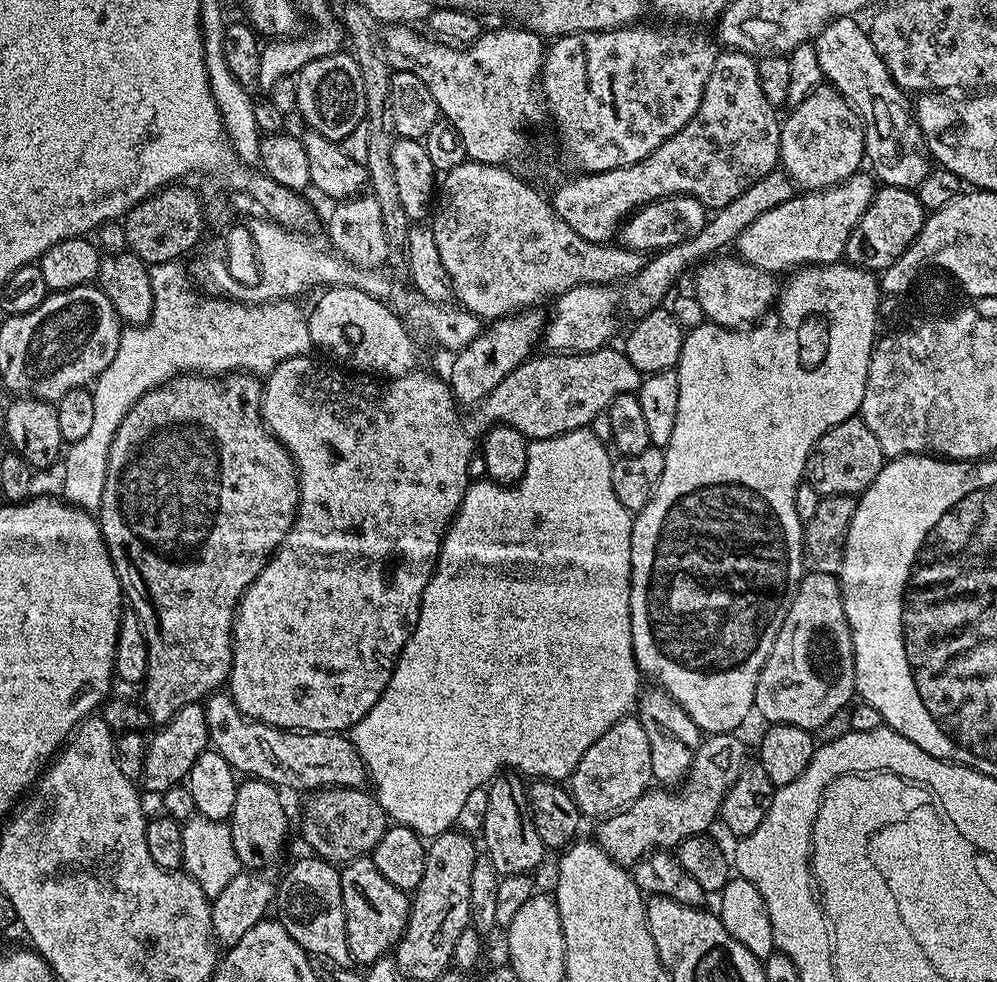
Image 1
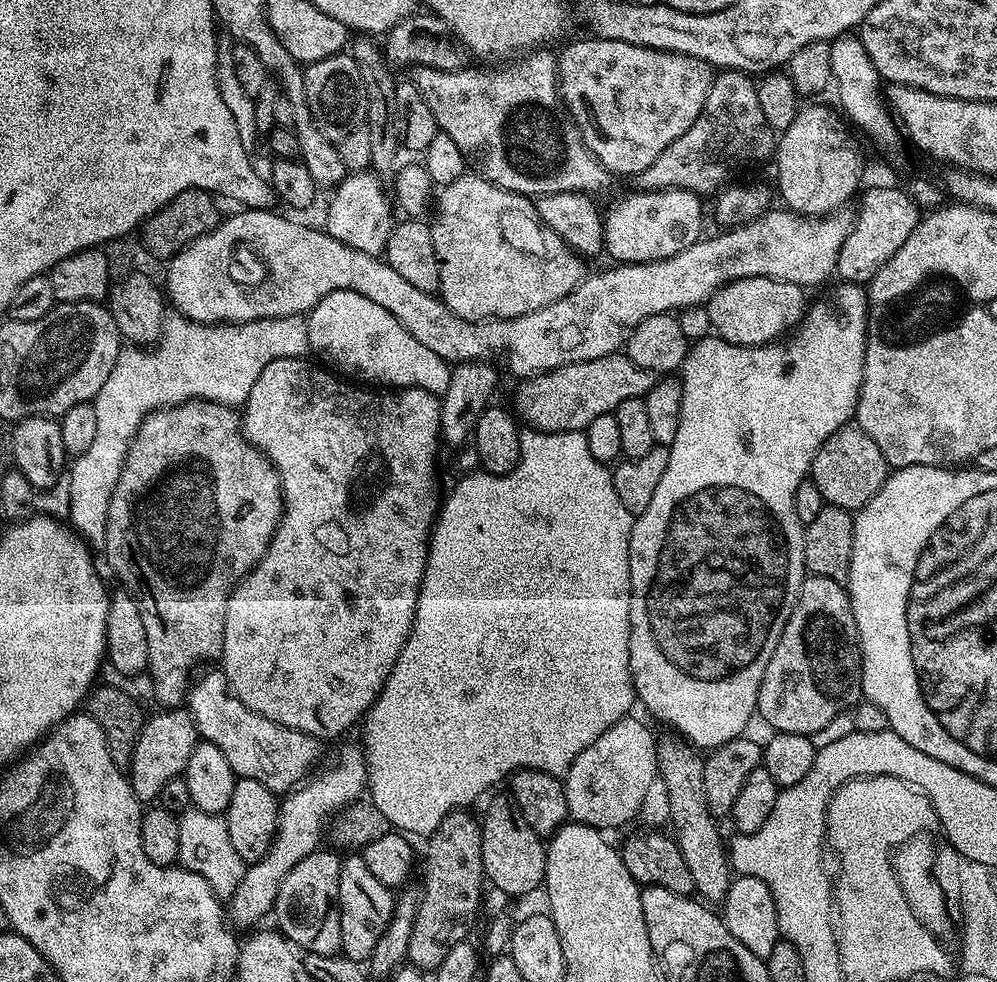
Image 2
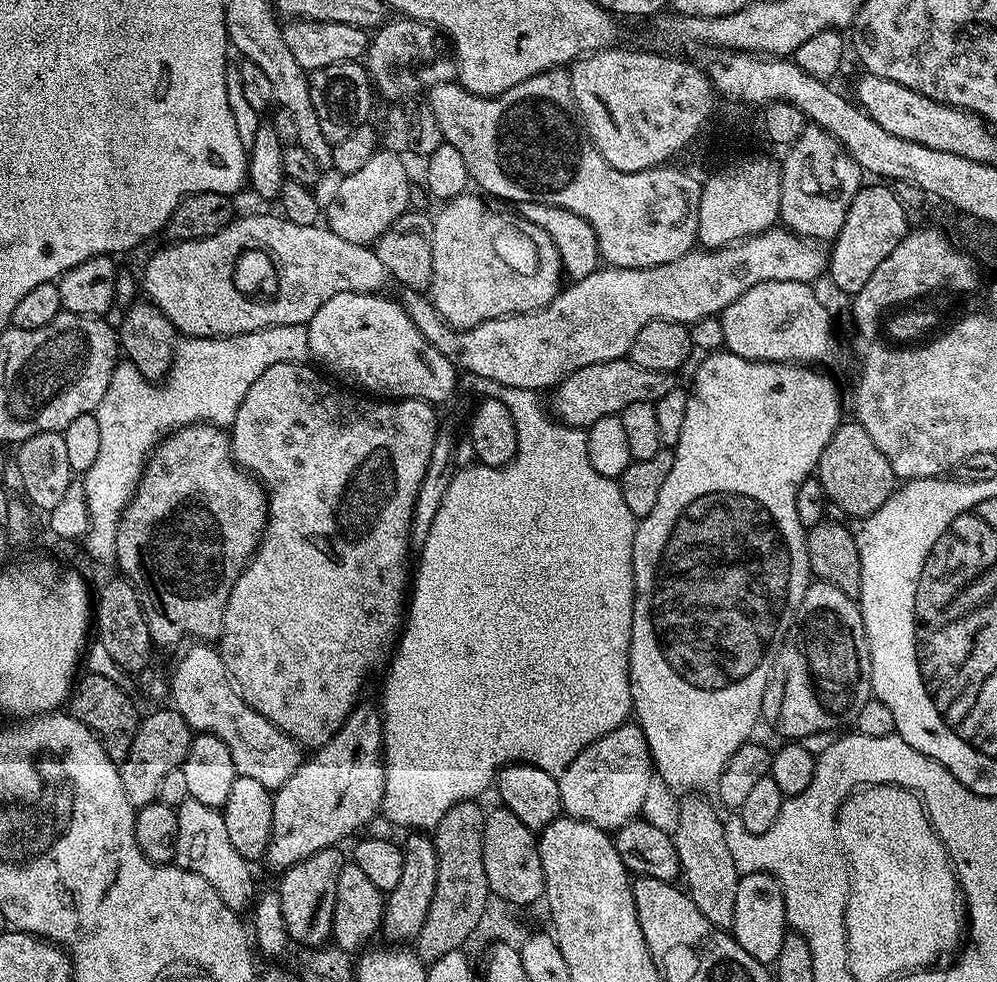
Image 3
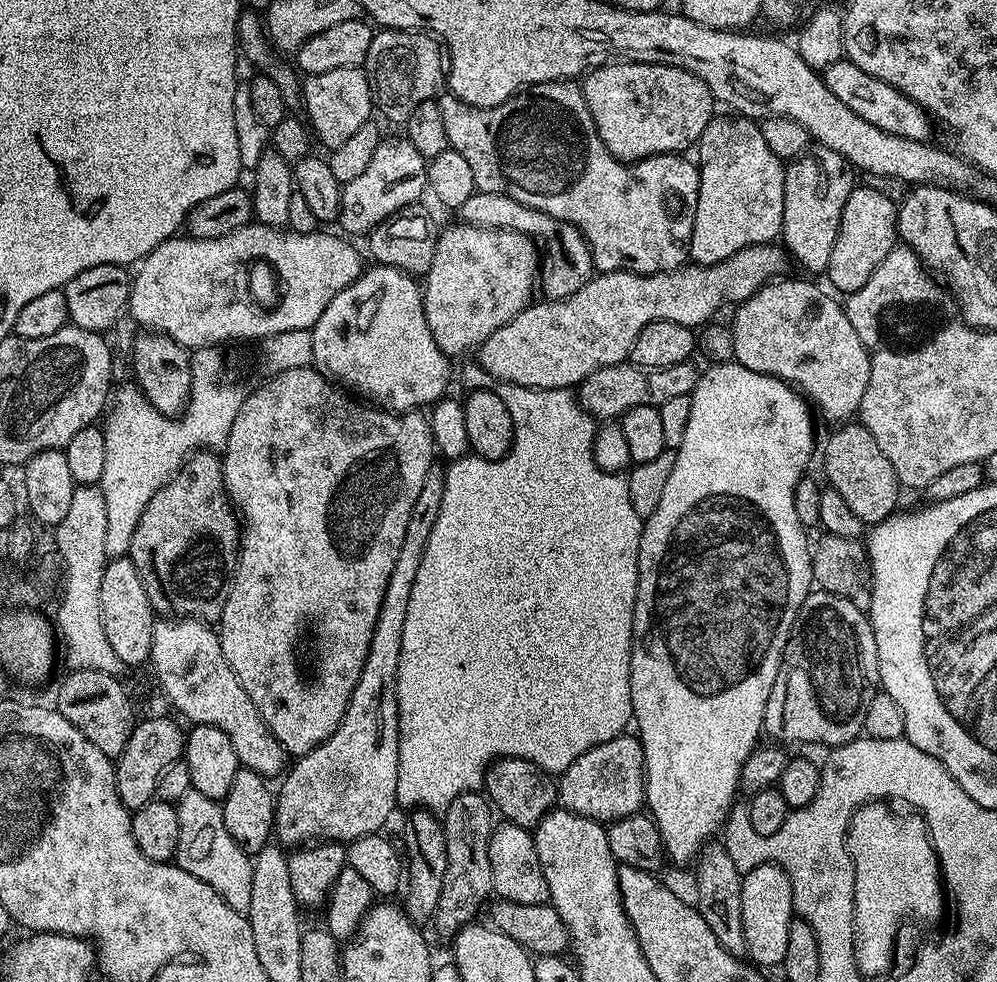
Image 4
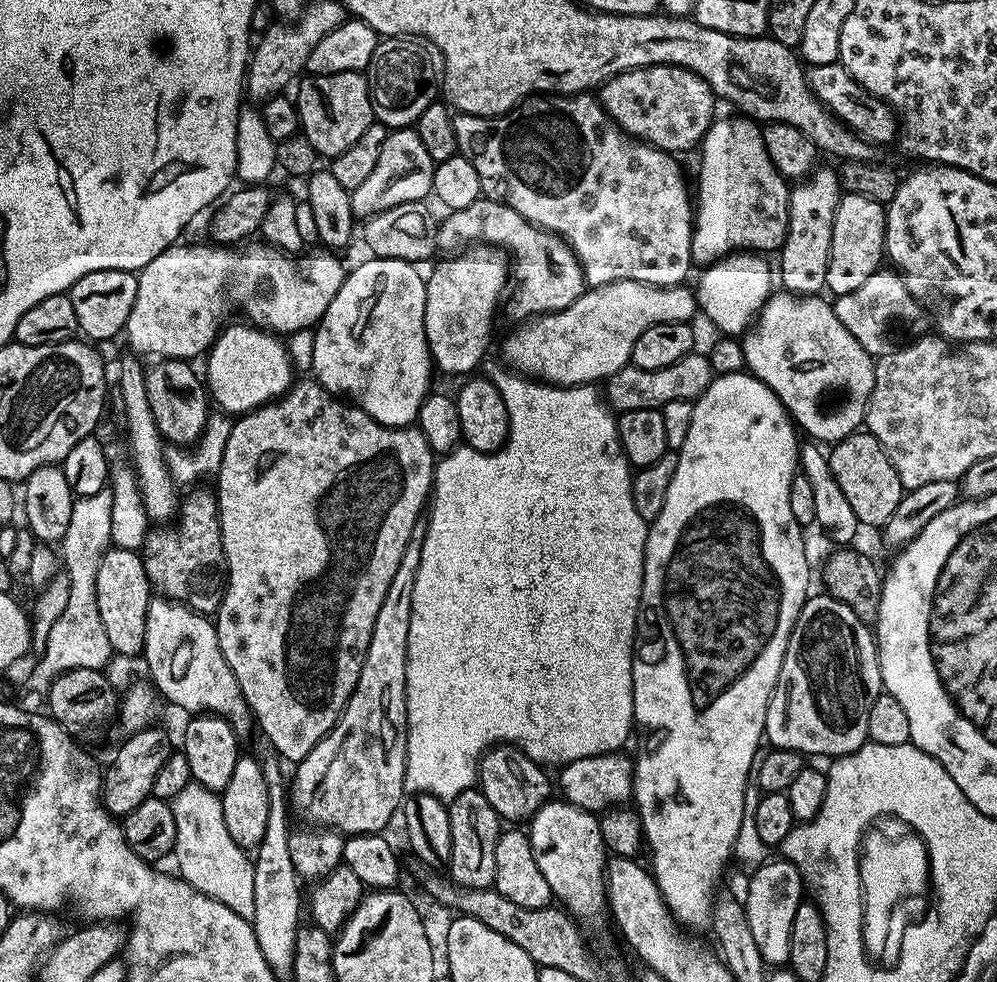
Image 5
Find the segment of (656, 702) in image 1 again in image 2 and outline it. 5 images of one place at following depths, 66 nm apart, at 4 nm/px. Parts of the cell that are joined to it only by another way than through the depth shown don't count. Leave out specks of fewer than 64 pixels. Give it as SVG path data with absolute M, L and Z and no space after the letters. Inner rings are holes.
M683 739L657 743L657 762L659 779L668 791L668 812L672 815L672 824L676 827L674 839L690 866L690 875L694 877L695 895L704 902L723 901L731 886L734 873L730 867L730 856L726 851L726 840L720 837L717 817L708 808L708 790L704 786L704 760L697 749Z

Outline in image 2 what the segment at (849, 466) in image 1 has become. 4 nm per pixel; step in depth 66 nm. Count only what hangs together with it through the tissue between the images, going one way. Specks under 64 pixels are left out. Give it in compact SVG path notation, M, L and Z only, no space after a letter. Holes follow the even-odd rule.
M845 426L822 442L812 463L810 479L816 483L818 490L822 490L825 504L833 504L855 514L866 506L866 502L870 502L870 498L874 498L874 494L878 494L888 475L890 466L882 450L878 450L878 442L874 442L874 438L858 426Z

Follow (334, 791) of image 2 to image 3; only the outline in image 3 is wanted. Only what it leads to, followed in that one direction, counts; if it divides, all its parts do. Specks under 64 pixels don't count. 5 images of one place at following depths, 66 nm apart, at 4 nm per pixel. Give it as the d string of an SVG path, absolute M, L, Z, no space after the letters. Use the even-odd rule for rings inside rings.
M357 703L346 722L326 742L303 761L290 779L272 797L274 822L272 842L268 845L266 861L272 868L283 870L318 854L323 848L337 847L347 836L355 837L359 828L367 829L381 811L384 802L384 749L382 747L382 712L372 704Z

